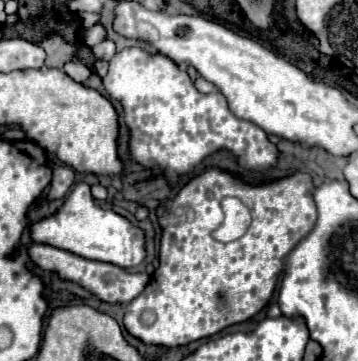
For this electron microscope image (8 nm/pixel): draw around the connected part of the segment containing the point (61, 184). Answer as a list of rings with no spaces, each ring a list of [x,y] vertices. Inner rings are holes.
[[[52,164],[52,189],[50,189],[50,199],[60,199],[68,193],[70,185],[74,183],[74,169],[72,167],[60,167]]]

